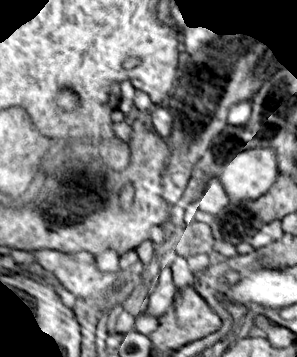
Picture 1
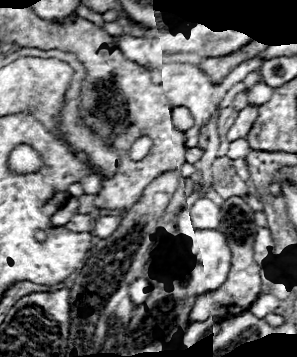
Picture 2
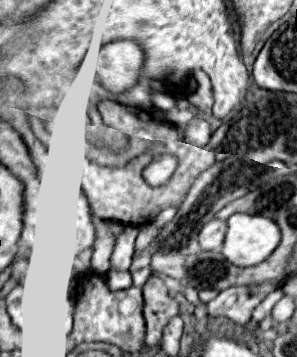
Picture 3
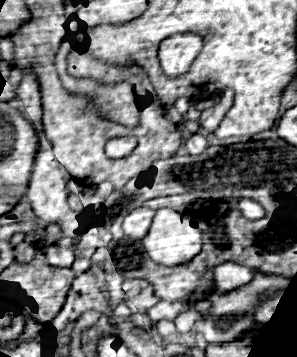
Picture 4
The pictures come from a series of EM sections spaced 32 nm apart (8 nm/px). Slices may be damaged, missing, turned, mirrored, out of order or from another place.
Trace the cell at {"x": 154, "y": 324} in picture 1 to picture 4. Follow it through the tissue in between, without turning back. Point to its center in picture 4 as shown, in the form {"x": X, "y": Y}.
{"x": 25, "y": 253}

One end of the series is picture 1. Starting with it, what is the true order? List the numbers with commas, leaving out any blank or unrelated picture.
1, 2, 4, 3

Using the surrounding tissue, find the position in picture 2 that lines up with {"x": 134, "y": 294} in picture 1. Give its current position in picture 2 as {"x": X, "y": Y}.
{"x": 220, "y": 124}

